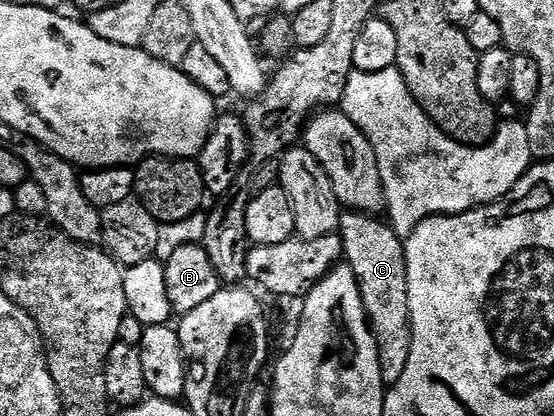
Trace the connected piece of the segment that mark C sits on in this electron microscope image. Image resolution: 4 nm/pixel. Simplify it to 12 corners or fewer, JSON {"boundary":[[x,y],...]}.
{"boundary":[[370,213],[340,216],[384,386],[413,343],[404,238]]}

